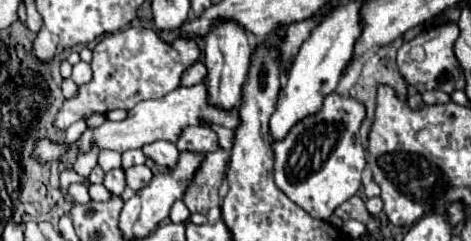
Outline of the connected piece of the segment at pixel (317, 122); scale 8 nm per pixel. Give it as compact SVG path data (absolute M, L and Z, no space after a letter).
M329 94L319 114L301 120L291 128L287 138L273 144L275 184L309 216L329 220L337 206L359 192L361 172L365 168L365 150L357 132L363 118L363 104L351 96L343 98L339 94Z

